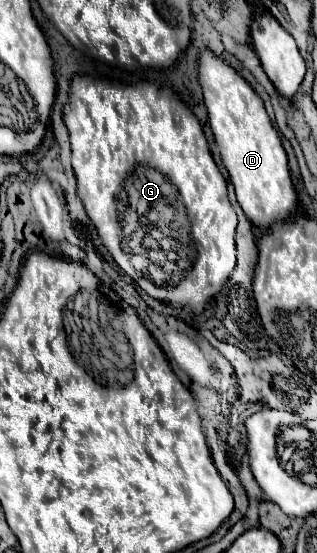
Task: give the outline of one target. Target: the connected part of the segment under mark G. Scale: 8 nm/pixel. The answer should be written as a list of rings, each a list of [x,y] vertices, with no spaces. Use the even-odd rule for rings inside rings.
[[[76,75],[64,107],[64,125],[72,143],[72,167],[78,181],[76,193],[118,267],[126,273],[126,261],[130,261],[138,273],[154,277],[158,285],[170,281],[170,303],[188,305],[194,313],[202,313],[206,301],[222,289],[236,267],[236,213],[228,201],[226,181],[212,159],[194,111],[172,87],[148,81],[124,85],[90,75]],[[166,261],[170,261],[170,277],[162,271],[166,269]]]

